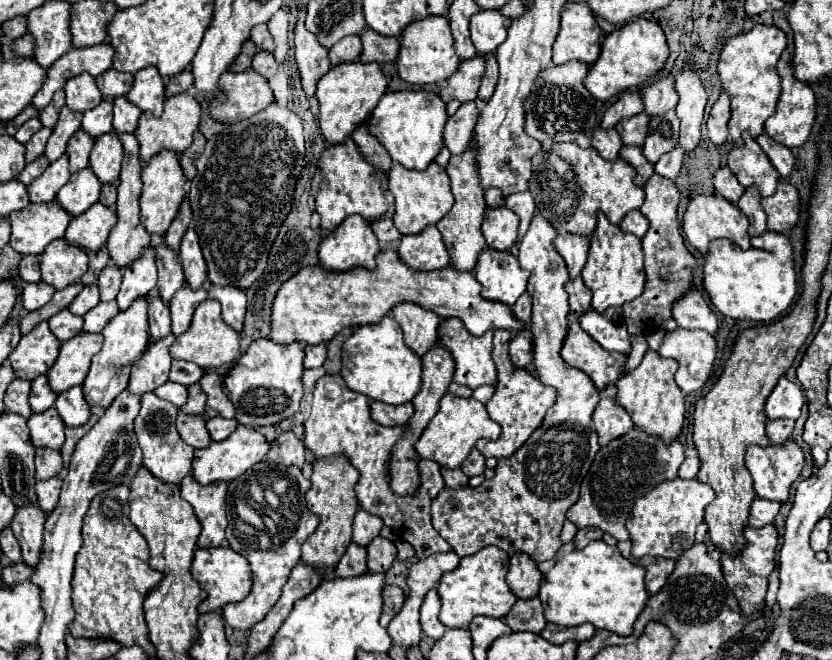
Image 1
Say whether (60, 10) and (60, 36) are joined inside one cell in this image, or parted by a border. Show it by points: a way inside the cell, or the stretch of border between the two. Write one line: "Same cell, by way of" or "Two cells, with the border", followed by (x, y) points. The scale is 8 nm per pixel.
Same cell, by way of (63, 15)

